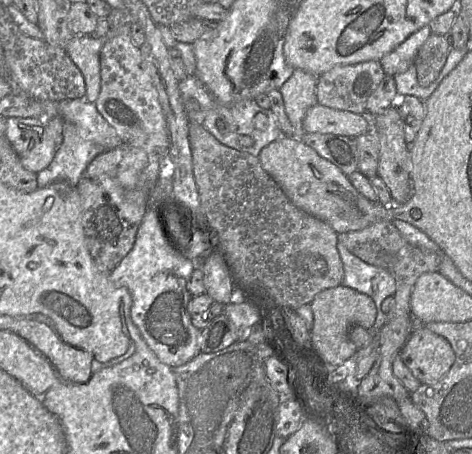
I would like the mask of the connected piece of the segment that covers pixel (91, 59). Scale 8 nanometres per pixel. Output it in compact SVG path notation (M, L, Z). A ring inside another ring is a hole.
M75 35L68 43L66 51L81 71L85 85L86 97L95 102L101 90L100 52L107 38L94 38L92 35Z

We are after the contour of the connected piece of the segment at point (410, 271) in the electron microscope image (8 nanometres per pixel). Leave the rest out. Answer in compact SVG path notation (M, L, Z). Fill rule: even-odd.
M389 221L376 222L361 230L338 234L338 242L342 242L353 255L365 263L386 270L395 279L396 304L392 311L386 314L386 321L389 322L395 317L411 317L410 300L414 285L422 274L438 272L442 252L434 253L409 244Z

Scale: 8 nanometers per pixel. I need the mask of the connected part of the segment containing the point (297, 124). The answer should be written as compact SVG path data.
M295 69L290 78L279 89L284 100L285 111L293 127L293 137L301 139L305 133L303 119L307 111L317 102L318 76Z

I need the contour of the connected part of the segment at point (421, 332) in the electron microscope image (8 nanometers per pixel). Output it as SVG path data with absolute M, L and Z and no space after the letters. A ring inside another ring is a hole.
M424 325L413 328L400 356L421 384L438 382L455 362L455 353L448 340Z

